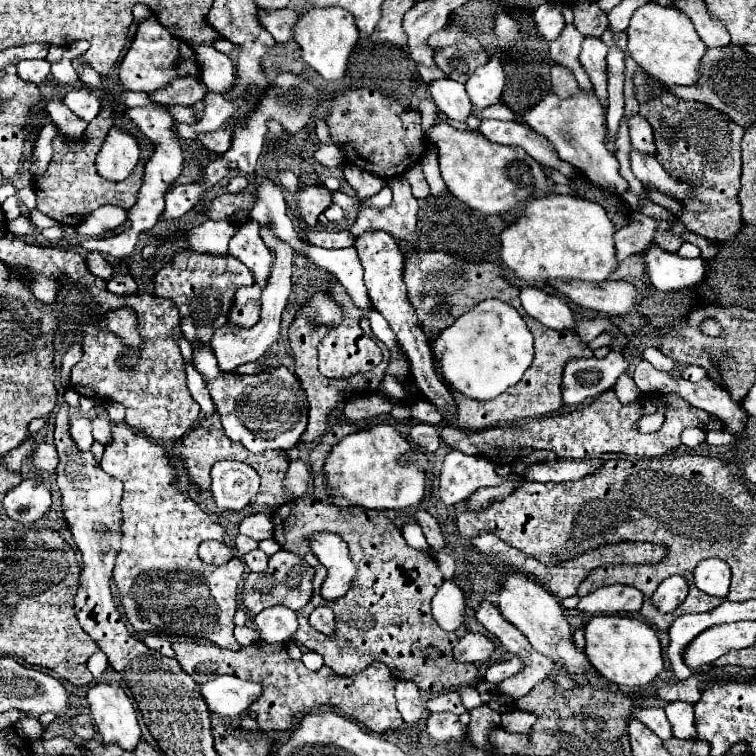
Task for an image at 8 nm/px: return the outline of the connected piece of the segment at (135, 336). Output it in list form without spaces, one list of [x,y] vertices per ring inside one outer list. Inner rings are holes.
[[[119,308],[107,316],[109,316],[109,330],[113,330],[129,348],[139,348],[141,336],[137,332],[137,316],[133,309]]]

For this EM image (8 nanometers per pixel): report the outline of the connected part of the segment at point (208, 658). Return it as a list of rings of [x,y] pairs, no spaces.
[[[175,642],[173,650],[181,668],[195,682],[199,682],[199,685],[209,682],[211,674],[233,674],[241,680],[263,684],[263,696],[255,704],[251,704],[251,714],[255,714],[255,720],[263,732],[289,730],[297,714],[305,714],[323,706],[335,706],[343,716],[365,724],[371,732],[385,732],[403,724],[393,696],[397,680],[391,676],[389,668],[379,662],[353,676],[341,676],[327,666],[323,666],[319,672],[307,670],[301,660],[291,660],[283,646],[275,646],[275,650],[267,650],[263,646],[249,646],[241,648],[239,652],[231,652],[211,644]]]

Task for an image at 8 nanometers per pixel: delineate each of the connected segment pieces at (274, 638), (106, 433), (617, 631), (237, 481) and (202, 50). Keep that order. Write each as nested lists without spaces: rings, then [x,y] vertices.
[[[273,606],[255,616],[255,626],[261,640],[285,644],[297,630],[297,616],[285,606]]]
[[[99,416],[91,418],[91,428],[93,428],[93,438],[101,444],[107,444],[111,440],[111,424],[109,420],[103,420]]]
[[[591,616],[585,622],[583,632],[585,656],[591,666],[613,684],[645,686],[663,670],[659,634],[643,620],[631,616]]]
[[[219,462],[211,470],[213,498],[219,508],[241,510],[259,490],[257,472],[243,462]]]
[[[193,46],[195,58],[201,68],[201,80],[211,92],[225,94],[235,80],[235,66],[227,54],[217,52],[213,46]]]

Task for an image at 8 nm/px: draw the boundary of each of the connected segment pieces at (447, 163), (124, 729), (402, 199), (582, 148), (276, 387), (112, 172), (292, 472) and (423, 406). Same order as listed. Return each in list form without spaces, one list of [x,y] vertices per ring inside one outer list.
[[[439,122],[435,124],[429,132],[427,138],[431,142],[437,144],[439,148],[439,170],[443,176],[445,186],[449,188],[449,192],[463,200],[465,204],[469,204],[471,208],[483,212],[483,214],[503,214],[511,208],[515,208],[517,204],[523,204],[529,200],[529,196],[533,198],[535,194],[543,194],[549,190],[549,178],[547,172],[543,170],[543,166],[539,166],[527,152],[523,152],[523,148],[515,148],[515,146],[499,146],[491,140],[487,140],[479,130],[457,130],[447,122]]]
[[[95,684],[87,692],[87,702],[103,744],[115,742],[127,750],[135,748],[141,738],[141,728],[137,712],[119,684]]]
[[[395,176],[389,180],[389,186],[395,196],[391,206],[383,210],[371,206],[361,208],[357,214],[357,224],[351,228],[353,236],[369,230],[385,230],[397,240],[407,240],[413,236],[417,222],[417,200],[411,194],[409,182],[403,176]]]
[[[579,88],[579,94],[563,100],[557,94],[545,96],[531,112],[527,112],[527,124],[553,144],[563,161],[578,168],[594,184],[620,194],[628,189],[628,182],[619,173],[615,155],[605,149],[605,114],[607,110],[601,104],[599,96],[595,92],[585,92]]]
[[[201,342],[193,344],[193,366],[199,370],[207,382],[207,388],[211,390],[227,438],[243,444],[255,454],[265,450],[291,450],[297,446],[301,434],[307,428],[309,400],[297,376],[289,368],[279,366],[251,376],[229,374],[217,366],[211,346]]]
[[[113,126],[105,136],[105,142],[97,154],[95,164],[97,164],[97,172],[103,178],[111,182],[119,182],[133,172],[139,158],[141,158],[139,140],[133,134],[125,132],[123,128]]]
[[[295,460],[295,462],[289,464],[287,476],[285,476],[285,488],[289,490],[291,500],[305,494],[307,486],[309,486],[309,480],[311,480],[311,474],[309,474],[307,466],[301,460]]]
[[[427,400],[415,402],[415,404],[411,406],[411,410],[413,410],[413,418],[419,420],[419,422],[425,422],[425,424],[437,426],[437,424],[441,424],[441,420],[443,420],[441,414],[437,414],[437,410],[435,410]]]

